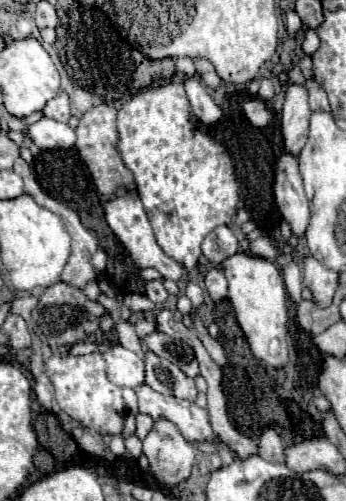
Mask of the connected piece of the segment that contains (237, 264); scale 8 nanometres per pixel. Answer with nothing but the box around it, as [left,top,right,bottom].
[224,254,288,368]

